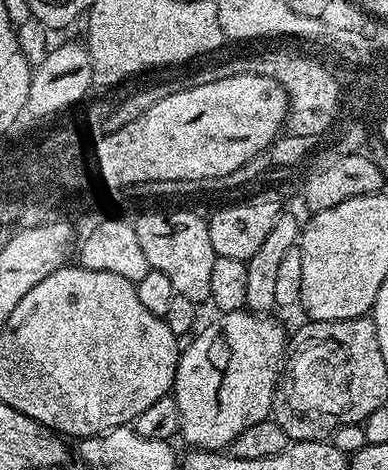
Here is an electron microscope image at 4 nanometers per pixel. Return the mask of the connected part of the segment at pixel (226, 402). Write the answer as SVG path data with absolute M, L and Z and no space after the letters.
M242 310L223 312L214 317L205 329L202 327L188 341L190 344L186 348L184 345L177 361L177 373L171 393L179 406L180 439L185 439L190 449L203 452L228 449L229 443L239 438L239 434L243 434L247 426L255 426L255 422L270 419L273 395L287 356L287 332L285 336L284 330L272 320L272 315Z

